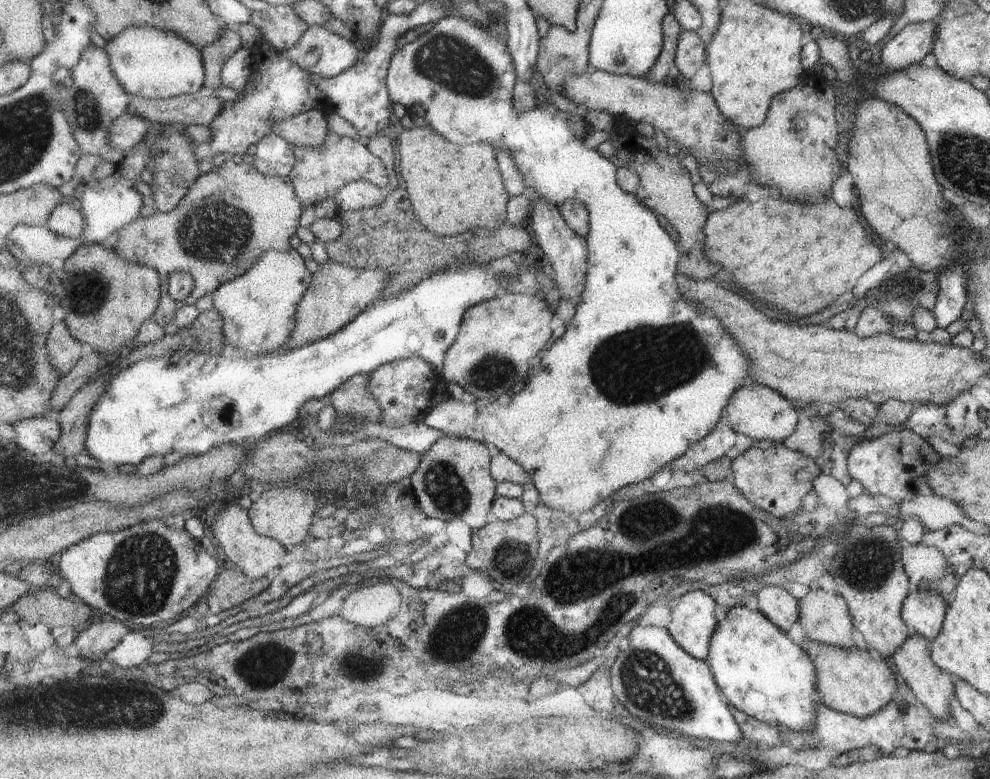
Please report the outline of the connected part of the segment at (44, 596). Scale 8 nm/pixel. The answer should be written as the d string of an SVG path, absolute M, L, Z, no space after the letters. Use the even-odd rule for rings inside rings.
M53 588L32 589L27 596L21 597L16 602L13 610L27 624L31 624L31 626L45 624L51 630L57 627L79 628L81 624L89 624L89 618L97 614L97 611L83 599L73 600L71 602L71 600L59 596Z

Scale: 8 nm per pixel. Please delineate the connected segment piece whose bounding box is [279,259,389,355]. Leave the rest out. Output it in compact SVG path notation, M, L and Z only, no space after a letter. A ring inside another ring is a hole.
M328 260L324 265L319 266L320 271L312 276L312 286L299 304L295 330L291 334L290 343L285 350L279 350L279 354L293 352L297 348L305 348L326 338L335 336L343 328L347 328L351 322L365 311L369 304L376 302L385 290L389 282L389 274L379 269L350 269L344 264Z

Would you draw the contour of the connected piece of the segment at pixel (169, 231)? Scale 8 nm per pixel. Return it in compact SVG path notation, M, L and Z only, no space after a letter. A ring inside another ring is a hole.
M229 157L221 166L213 165L209 172L201 175L191 187L189 194L171 212L155 211L151 216L139 216L134 223L119 230L117 244L112 249L131 264L143 264L159 271L162 276L162 294L154 319L164 328L176 320L180 308L197 304L197 300L201 300L203 296L211 297L222 284L231 282L250 271L268 250L279 252L291 250L289 240L293 234L297 235L301 214L303 214L303 203L295 192L290 177L267 176L259 172L254 165ZM175 272L190 274L194 280L192 292L182 301L171 300L169 296L169 276Z

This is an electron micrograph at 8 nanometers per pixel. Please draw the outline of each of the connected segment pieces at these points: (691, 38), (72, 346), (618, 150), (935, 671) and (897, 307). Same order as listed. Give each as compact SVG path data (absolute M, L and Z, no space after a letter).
M682 30L675 62L679 73L683 74L687 80L693 80L695 72L701 68L704 60L706 60L705 45L702 40L699 40L697 33Z
M64 321L55 324L51 329L47 339L49 358L51 364L61 372L61 376L67 376L77 366L85 354L84 345L69 332Z
M624 126L616 127L614 131L609 131L609 140L613 145L615 154L610 157L611 162L619 167L626 166L630 171L637 174L639 178L639 185L636 189L635 196L639 197L639 200L647 205L655 212L655 214L665 218L670 226L673 226L674 230L678 233L679 238L679 254L681 260L679 260L679 272L683 276L693 278L693 280L701 281L711 274L715 274L718 271L718 266L709 265L705 257L702 255L702 247L704 246L704 238L702 237L702 228L705 224L708 212L703 208L703 205L695 198L694 184L691 183L688 172L689 160L684 159L680 154L678 156L671 156L667 149L659 148L657 140L652 136L643 136L637 131L626 129Z
M912 630L909 632L907 638L903 641L903 644L899 645L899 648L895 649L893 655L893 664L897 668L901 678L905 680L905 684L911 690L913 696L916 698L919 704L922 704L929 714L935 718L935 720L941 720L944 722L949 716L949 700L953 694L953 685L951 677L945 672L941 672L933 662L927 651L925 651L926 644L925 639L921 638L919 634L915 634Z
M913 267L904 279L891 278L879 290L873 288L866 297L880 300L883 317L891 316L891 320L910 323L912 312L920 305L932 311L937 290L935 273Z

